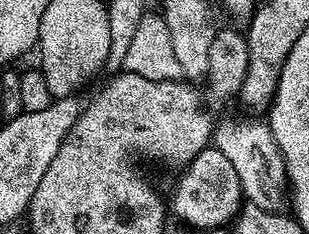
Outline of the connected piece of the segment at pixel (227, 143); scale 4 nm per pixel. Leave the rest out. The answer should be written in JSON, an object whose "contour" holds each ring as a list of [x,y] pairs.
{"contour":[[[245,117],[224,118],[221,122],[217,121],[213,127],[213,147],[220,149],[222,154],[233,163],[247,203],[258,206],[259,209],[277,211],[281,207],[280,192],[285,193],[288,188],[285,159],[282,158],[281,151],[274,142],[273,132],[268,128],[267,123]]]}

